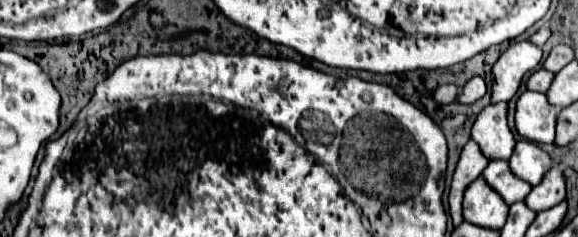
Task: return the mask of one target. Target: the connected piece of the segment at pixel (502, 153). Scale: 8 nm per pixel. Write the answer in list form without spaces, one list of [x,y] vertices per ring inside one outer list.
[[[488,104],[478,114],[472,126],[472,138],[478,142],[478,146],[490,160],[508,160],[516,146],[514,132],[508,126],[508,104]]]

